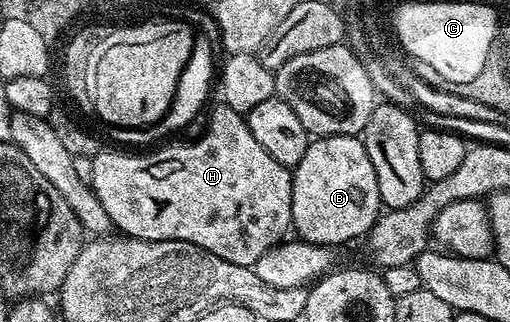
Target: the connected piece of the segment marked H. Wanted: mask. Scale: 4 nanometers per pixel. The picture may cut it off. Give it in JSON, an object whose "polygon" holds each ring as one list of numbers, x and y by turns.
{"polygon":[[225,104,218,105,211,110,211,119,207,122,207,131,203,138,189,143,188,146,167,146,164,150,153,151,152,154,126,154,128,151,123,148,100,149,93,157,93,176,89,185,97,200,101,200,101,204,109,212,111,225,120,235,141,240,185,240,189,244,205,248,205,252,213,252,213,256,221,256,221,260,229,260,229,264,254,267,255,262,261,260,261,256,265,256,269,248,284,241,292,229,292,171,280,165,273,156,269,156,269,152,265,152,265,148,261,148,261,144,257,144,253,132,249,132,249,124,244,115]]}

